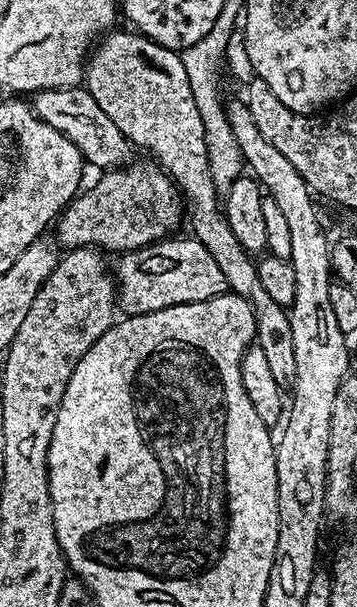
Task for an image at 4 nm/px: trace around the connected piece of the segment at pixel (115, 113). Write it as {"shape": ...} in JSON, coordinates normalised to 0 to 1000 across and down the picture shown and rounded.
{"shape":[[[311,49],[266,71],[244,100],[235,142],[269,161],[280,181],[336,208],[378,245],[423,250],[445,277],[493,305],[518,341],[541,394],[555,395],[605,425],[633,460],[636,476],[700,499],[717,524],[711,558],[739,577],[762,616],[784,636],[821,634],[829,623],[829,575],[818,565],[812,516],[762,491],[728,465],[723,437],[703,417],[661,399],[650,372],[616,341],[605,306],[585,283],[583,241],[574,239],[571,206],[538,161],[524,117],[501,87],[426,69],[384,51]]]}

